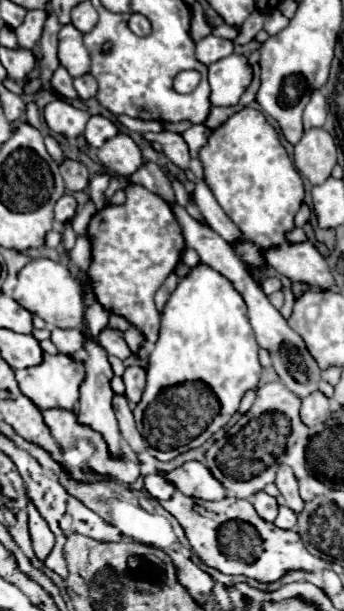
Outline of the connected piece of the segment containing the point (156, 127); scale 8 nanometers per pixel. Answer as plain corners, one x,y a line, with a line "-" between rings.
119,115
116,117
118,122
124,125
128,130
135,131
138,133
142,132
155,132
159,133
163,131
162,122
154,121
154,120
140,120
136,118
130,118
126,115

